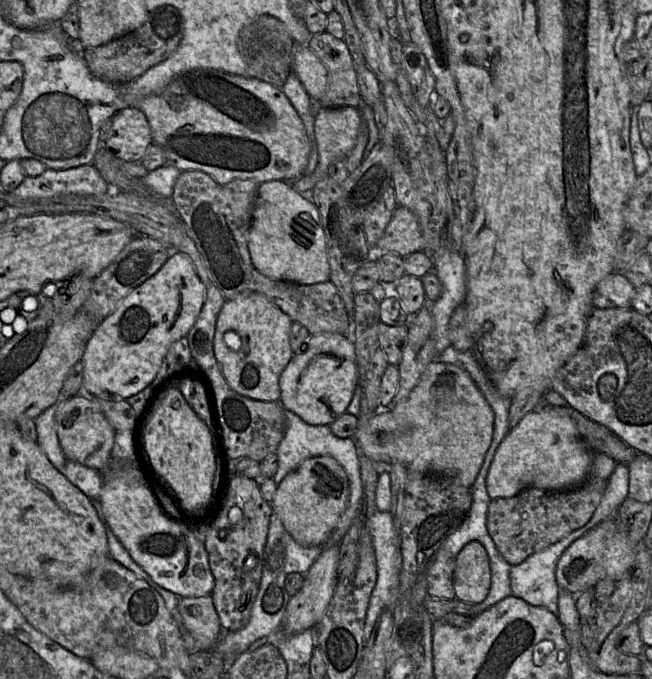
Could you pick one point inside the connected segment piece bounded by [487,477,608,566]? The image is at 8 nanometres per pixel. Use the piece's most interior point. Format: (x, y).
(519, 526)

